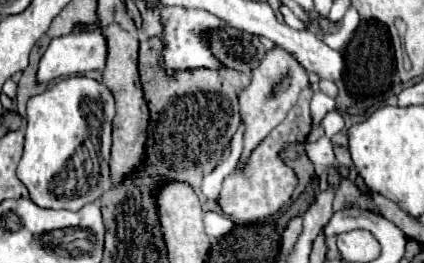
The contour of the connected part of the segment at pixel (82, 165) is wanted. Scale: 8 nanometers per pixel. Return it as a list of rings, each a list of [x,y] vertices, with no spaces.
[[[89,76],[63,78],[45,92],[29,98],[25,152],[17,176],[37,206],[79,210],[111,186],[109,148],[113,116],[115,104],[111,90]]]

